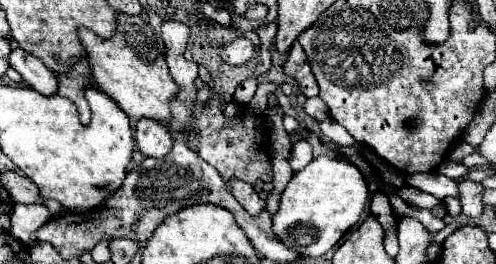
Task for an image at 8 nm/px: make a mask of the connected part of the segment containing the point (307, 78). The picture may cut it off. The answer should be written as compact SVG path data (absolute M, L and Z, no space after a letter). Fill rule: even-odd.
M297 41L293 43L293 47L289 51L289 57L283 63L283 73L287 77L291 77L299 85L299 89L301 89L301 93L305 97L319 95L319 85L317 85L317 81L315 81L315 77L311 73L311 67L307 63L305 51L301 49L301 45Z

